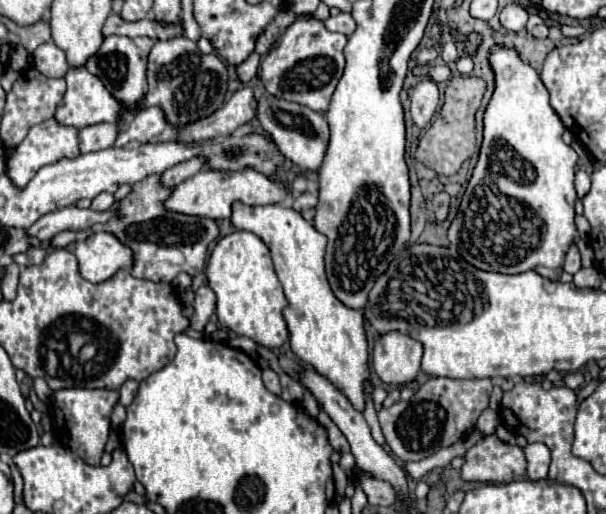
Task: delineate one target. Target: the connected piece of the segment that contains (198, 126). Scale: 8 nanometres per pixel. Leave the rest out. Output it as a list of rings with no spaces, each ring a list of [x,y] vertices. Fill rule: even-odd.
[[[242,86],[216,114],[194,122],[188,130],[180,130],[178,140],[182,142],[204,142],[216,136],[228,136],[242,124],[256,118],[256,96],[254,90]]]

